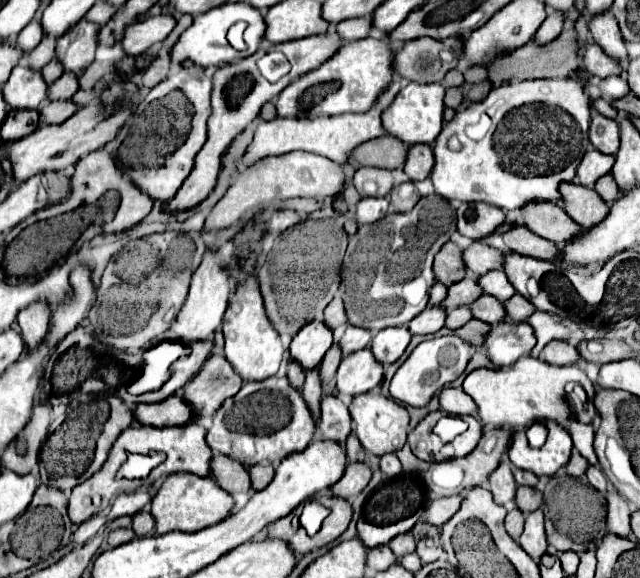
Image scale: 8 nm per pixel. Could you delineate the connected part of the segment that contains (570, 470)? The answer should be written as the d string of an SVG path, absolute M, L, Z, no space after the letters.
M574 449L572 457L570 457L568 465L566 465L566 473L572 475L572 477L582 477L586 473L586 469L588 469L588 461Z

